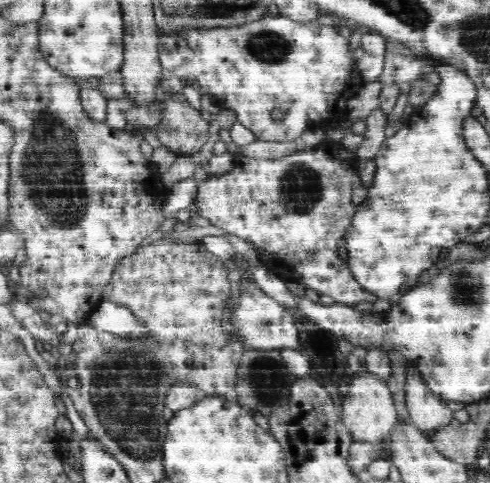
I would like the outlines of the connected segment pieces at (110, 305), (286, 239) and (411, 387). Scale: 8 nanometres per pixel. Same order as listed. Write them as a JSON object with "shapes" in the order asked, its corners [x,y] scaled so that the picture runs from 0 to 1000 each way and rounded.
{"shapes":[[[[208,621],[180,654],[176,667],[196,683],[216,683],[216,687],[224,683],[237,694],[265,698],[265,702],[288,702],[304,694],[304,683],[286,675],[288,667],[269,652],[261,634],[220,621]]],[[[657,302],[616,308],[565,329],[482,321],[476,342],[478,348],[463,360],[427,364],[406,379],[398,420],[408,447],[469,487],[480,484],[516,505],[531,542],[584,580],[614,584],[624,596],[643,600],[653,611],[678,613],[686,627],[702,631],[767,625],[769,613],[739,594],[720,573],[720,561],[710,559],[706,542],[690,534],[690,505],[727,441],[727,424],[718,422],[718,369],[735,335],[722,315],[702,306],[671,315]]],[[[831,758],[829,841],[837,870],[878,907],[892,886],[916,880],[927,839],[880,816],[847,762]]]]}

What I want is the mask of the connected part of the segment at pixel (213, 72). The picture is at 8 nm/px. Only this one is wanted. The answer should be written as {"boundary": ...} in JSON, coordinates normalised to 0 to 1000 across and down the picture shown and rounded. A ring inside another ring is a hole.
{"boundary":[[[539,33],[535,41],[506,46],[502,54],[367,58],[367,66],[327,72],[327,135],[335,151],[398,174],[412,193],[441,201],[455,222],[471,226],[484,251],[506,265],[527,290],[592,294],[635,263],[667,265],[708,246],[712,209],[724,203],[743,174],[714,112],[712,85],[694,72],[690,58],[653,43],[608,46],[588,33]],[[557,226],[580,230],[576,248],[555,244]]]}

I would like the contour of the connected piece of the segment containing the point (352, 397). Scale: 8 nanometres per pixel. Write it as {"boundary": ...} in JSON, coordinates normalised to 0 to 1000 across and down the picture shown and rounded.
{"boundary":[[[751,766],[718,776],[698,849],[706,857],[702,878],[710,882],[710,894],[718,894],[727,915],[747,915],[747,919],[771,919],[784,909],[794,909],[798,884],[814,865],[796,801]]]}

